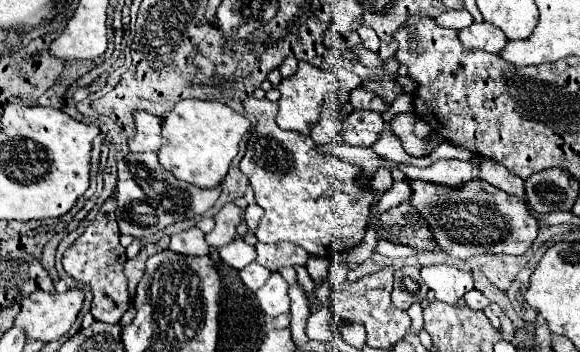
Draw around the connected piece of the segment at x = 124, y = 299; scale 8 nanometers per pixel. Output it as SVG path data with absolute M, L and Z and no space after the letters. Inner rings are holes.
M107 198L103 206L99 208L95 220L87 226L87 230L67 248L63 254L63 268L65 272L75 280L93 292L93 302L91 302L91 314L95 320L115 324L121 320L123 312L129 306L129 290L127 290L127 280L123 274L123 262L125 262L125 248L119 242L119 228L117 228L117 218L115 218L115 208L117 200Z

